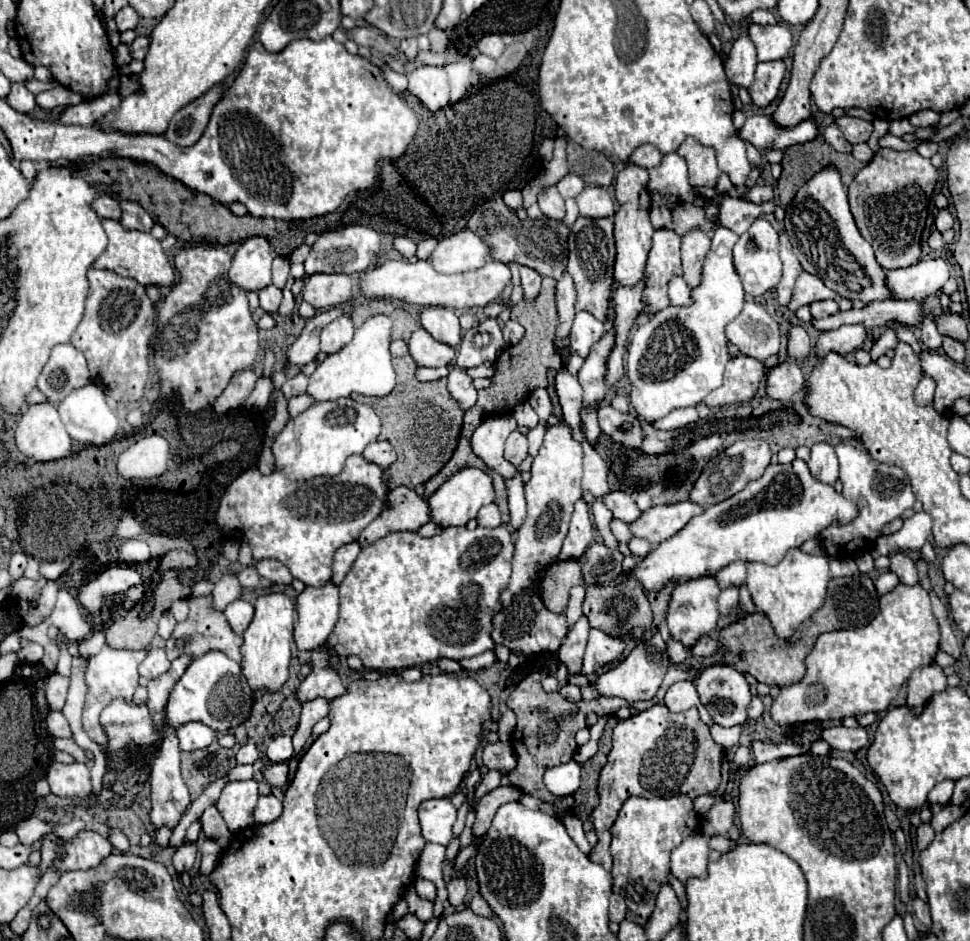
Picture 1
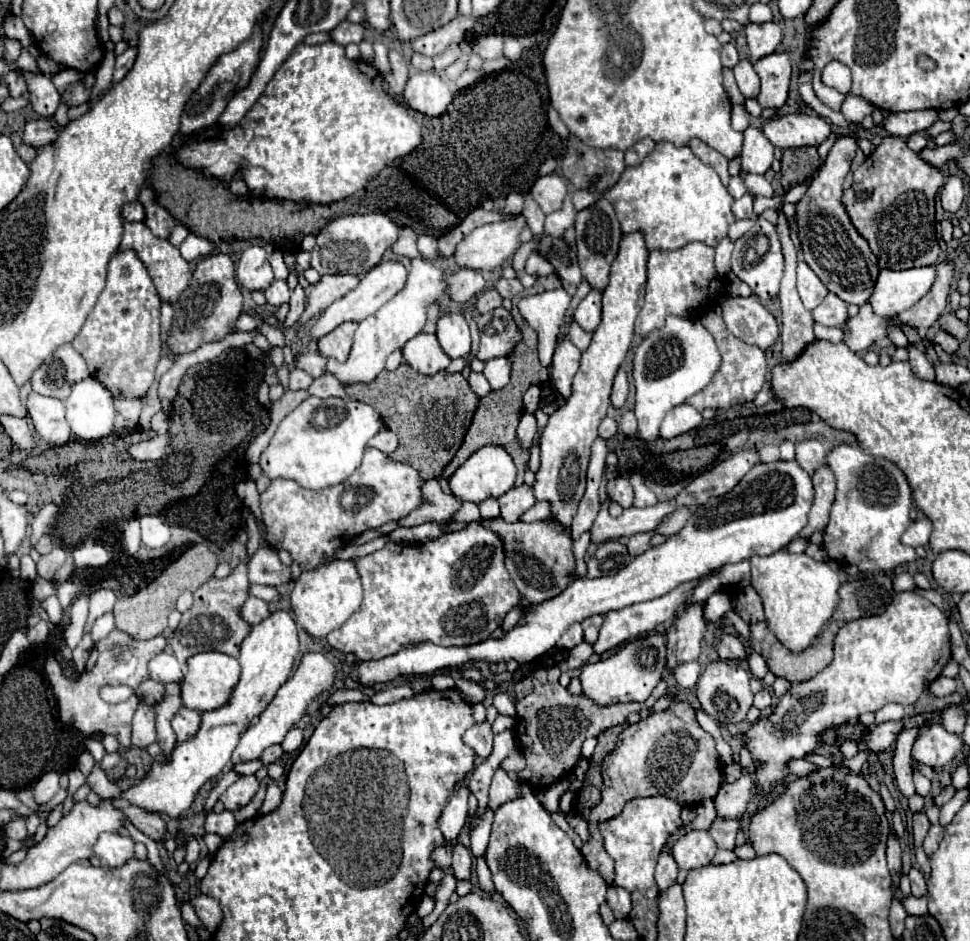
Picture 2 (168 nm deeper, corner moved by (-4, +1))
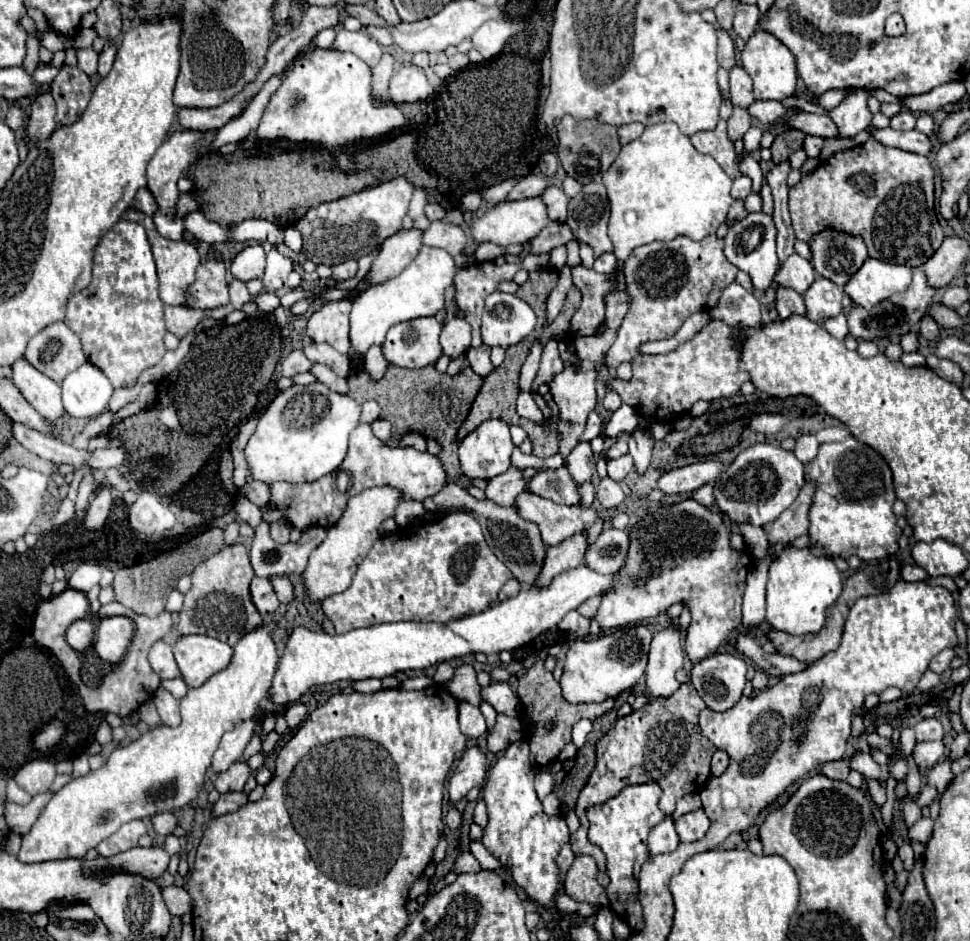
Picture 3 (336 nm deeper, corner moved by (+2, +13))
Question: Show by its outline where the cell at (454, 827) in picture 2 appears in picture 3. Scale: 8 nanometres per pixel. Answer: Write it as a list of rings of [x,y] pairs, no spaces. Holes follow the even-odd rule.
[[[478,745],[470,747],[462,755],[458,767],[454,769],[454,773],[450,777],[450,783],[448,783],[450,799],[456,803],[462,797],[466,797],[466,793],[472,787],[476,787],[476,785],[480,785],[484,781],[486,769],[488,767],[486,767],[486,755],[484,755],[484,751]]]

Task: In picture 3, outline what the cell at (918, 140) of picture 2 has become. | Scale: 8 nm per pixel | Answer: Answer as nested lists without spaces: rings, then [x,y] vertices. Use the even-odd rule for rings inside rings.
[[[900,111],[898,115],[894,115],[890,119],[890,127],[896,129],[896,131],[906,131],[906,129],[914,129],[914,123],[916,123],[916,115],[910,113],[910,111]]]

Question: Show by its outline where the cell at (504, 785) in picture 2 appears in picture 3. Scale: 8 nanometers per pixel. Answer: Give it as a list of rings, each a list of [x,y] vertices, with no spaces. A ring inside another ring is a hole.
[[[498,713],[494,729],[488,733],[488,749],[492,753],[498,753],[498,751],[506,749],[512,741],[518,741],[522,737],[524,737],[524,731],[522,731],[520,721],[516,717]]]

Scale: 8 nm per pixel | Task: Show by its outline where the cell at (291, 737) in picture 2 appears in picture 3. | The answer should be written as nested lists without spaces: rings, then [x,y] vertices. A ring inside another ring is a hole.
[[[300,701],[292,703],[292,705],[288,707],[288,711],[286,711],[288,727],[290,727],[290,729],[296,729],[296,727],[304,721],[306,713],[308,713],[308,705],[306,705],[306,703],[300,703]]]

